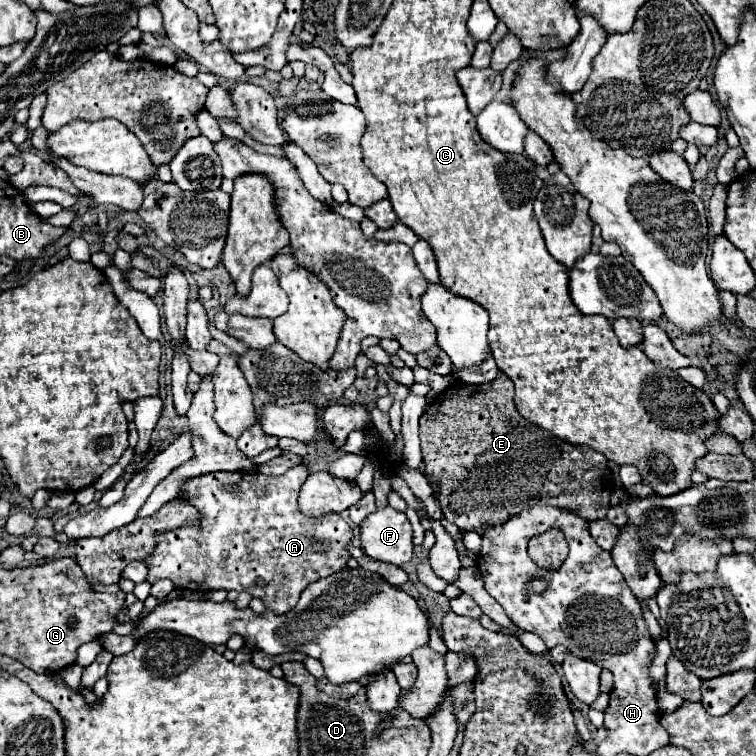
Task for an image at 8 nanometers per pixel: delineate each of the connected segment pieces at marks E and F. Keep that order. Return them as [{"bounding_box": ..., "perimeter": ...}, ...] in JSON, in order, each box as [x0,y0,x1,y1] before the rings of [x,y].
[{"bounding_box":[419,373,613,523],"perimeter":[[[499,373],[499,377],[487,385],[469,385],[461,381],[451,383],[447,391],[443,391],[427,405],[419,429],[423,461],[427,465],[429,477],[439,481],[441,511],[447,521],[455,523],[455,517],[465,513],[477,513],[479,507],[487,509],[517,501],[523,501],[525,505],[549,503],[555,507],[567,507],[571,511],[579,511],[583,507],[597,507],[591,509],[591,519],[605,517],[605,509],[601,507],[609,505],[609,497],[613,493],[613,473],[607,469],[605,455],[591,447],[575,447],[567,441],[561,441],[551,431],[545,431],[523,419],[515,409],[513,383],[505,373]]]},{"bounding_box":[361,507,413,567],"perimeter":[[[393,507],[371,513],[361,523],[361,549],[375,561],[401,567],[413,557],[413,529],[405,513]]]}]

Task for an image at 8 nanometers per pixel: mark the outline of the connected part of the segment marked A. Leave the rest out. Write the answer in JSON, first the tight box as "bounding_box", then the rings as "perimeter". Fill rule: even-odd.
{"bounding_box":[143,465,353,613],"perimeter":[[[295,465],[295,467],[291,467],[291,469],[289,469],[285,475],[281,475],[281,477],[267,477],[267,475],[261,475],[261,473],[229,473],[229,471],[215,471],[215,473],[205,473],[205,475],[199,475],[199,477],[187,479],[187,481],[181,485],[177,497],[187,499],[187,501],[197,509],[197,513],[199,513],[199,525],[195,527],[193,523],[185,523],[185,525],[181,525],[181,527],[175,529],[175,531],[165,531],[165,533],[161,533],[161,537],[157,539],[155,551],[143,559],[143,563],[149,567],[147,581],[149,581],[149,583],[155,583],[155,581],[159,581],[159,579],[171,579],[177,589],[193,589],[193,591],[201,591],[201,593],[211,591],[211,589],[251,591],[253,597],[261,597],[261,599],[267,603],[267,607],[271,607],[271,609],[277,611],[277,613],[283,613],[283,611],[293,609],[295,603],[297,603],[297,599],[299,599],[299,595],[301,595],[301,591],[303,591],[309,583],[315,583],[315,581],[319,581],[321,577],[329,577],[329,575],[333,575],[333,573],[337,573],[337,571],[341,571],[341,569],[347,567],[349,555],[347,555],[345,545],[347,545],[347,543],[351,541],[351,537],[353,537],[351,525],[349,525],[347,521],[343,521],[341,515],[329,513],[325,519],[311,519],[311,517],[307,517],[307,515],[303,515],[303,513],[299,511],[299,507],[297,507],[297,493],[299,493],[303,481],[307,479],[307,475],[309,475],[309,473],[305,471],[303,465]],[[257,579],[263,579],[265,585],[263,585],[263,587],[257,587]]]}

